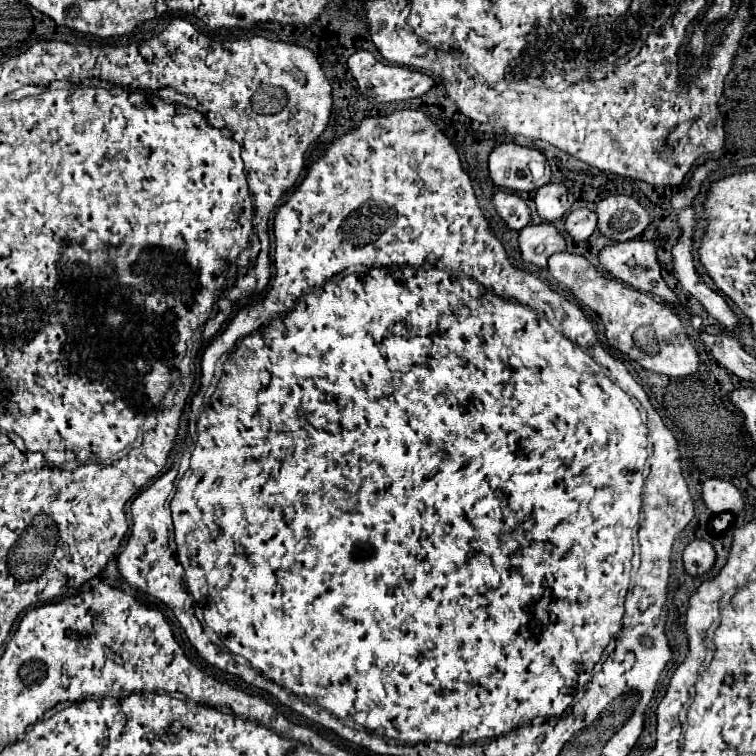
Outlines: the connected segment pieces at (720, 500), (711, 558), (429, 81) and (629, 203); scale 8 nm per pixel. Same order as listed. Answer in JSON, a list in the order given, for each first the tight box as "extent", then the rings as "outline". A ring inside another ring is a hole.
[{"extent":[703,478,745,514],"outline":[[[721,478],[705,480],[703,500],[713,514],[723,514],[723,512],[739,514],[745,508],[745,496],[739,492],[739,488]]]},{"extent":[683,540,715,576],"outline":[[[693,540],[683,552],[683,562],[689,576],[705,576],[715,566],[715,550],[709,542]]]},{"extent":[347,50,435,102],"outline":[[[359,50],[353,56],[349,56],[347,60],[347,68],[353,74],[353,78],[359,84],[359,90],[365,96],[375,98],[377,102],[399,102],[399,100],[409,100],[409,98],[417,98],[423,96],[431,90],[431,86],[435,84],[435,80],[431,76],[427,76],[425,72],[407,68],[407,66],[393,66],[393,64],[385,64],[375,60],[375,56],[371,52]]]},{"extent":[597,196,651,242],"outline":[[[607,196],[597,204],[597,216],[599,232],[613,242],[639,238],[651,222],[647,210],[631,196]]]}]

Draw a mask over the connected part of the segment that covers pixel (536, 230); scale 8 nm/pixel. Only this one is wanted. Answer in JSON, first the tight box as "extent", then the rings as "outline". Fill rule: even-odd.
{"extent":[519,222,567,268],"outline":[[[549,222],[525,226],[519,234],[519,246],[523,252],[523,260],[537,264],[541,268],[547,266],[547,258],[553,252],[563,252],[565,244],[567,242],[565,242],[563,234]],[[537,246],[543,246],[541,254],[537,254]]]}

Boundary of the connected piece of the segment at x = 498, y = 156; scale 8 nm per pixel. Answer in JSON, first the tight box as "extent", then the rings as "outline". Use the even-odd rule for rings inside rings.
{"extent":[489,144,551,192],"outline":[[[501,144],[489,156],[489,172],[497,186],[531,192],[551,180],[551,168],[539,150],[519,144]]]}

